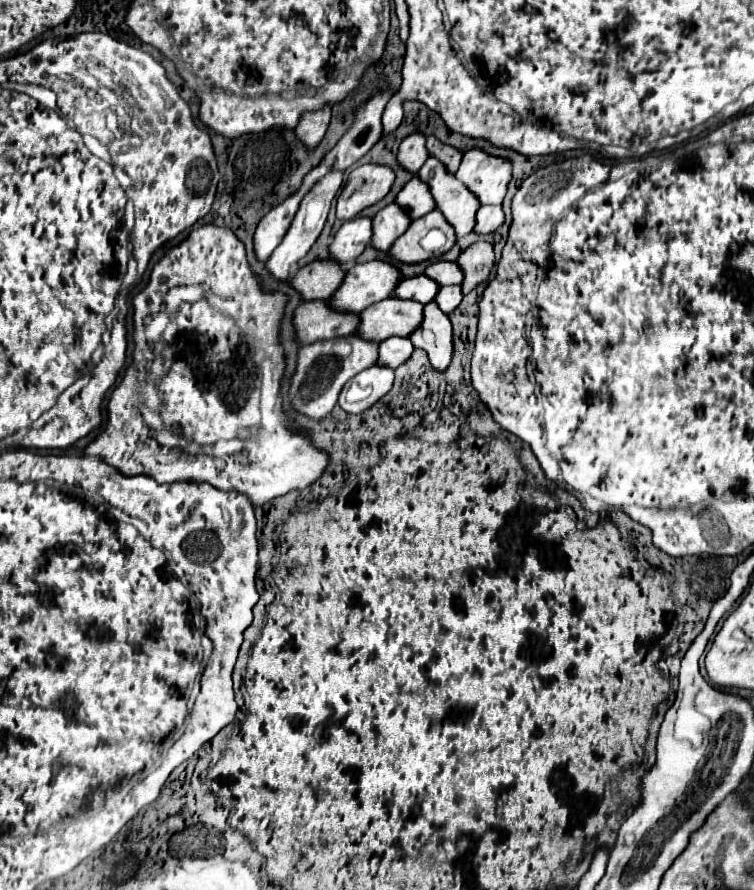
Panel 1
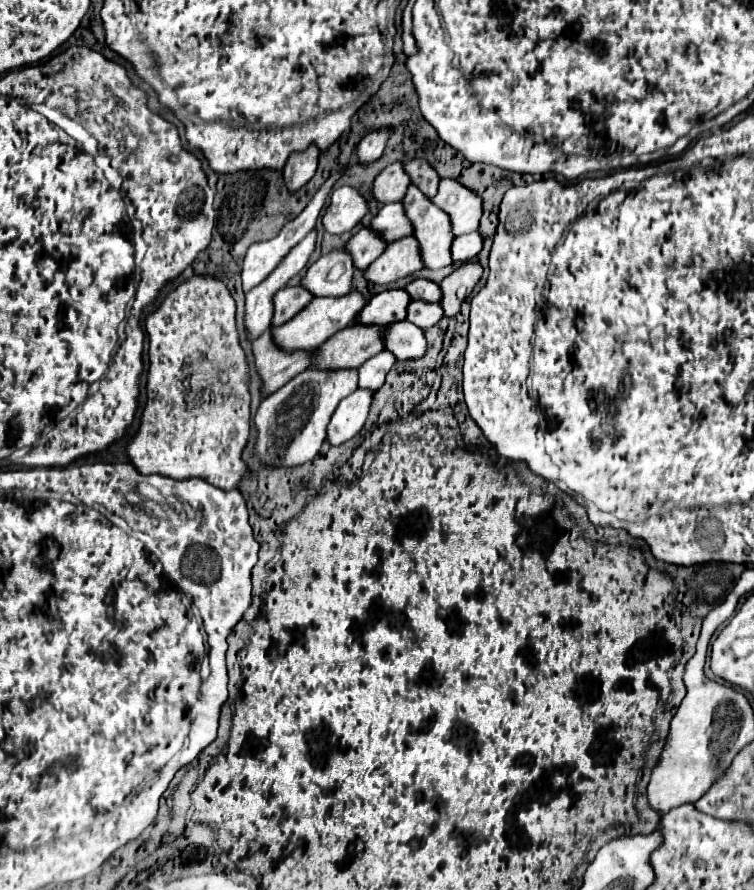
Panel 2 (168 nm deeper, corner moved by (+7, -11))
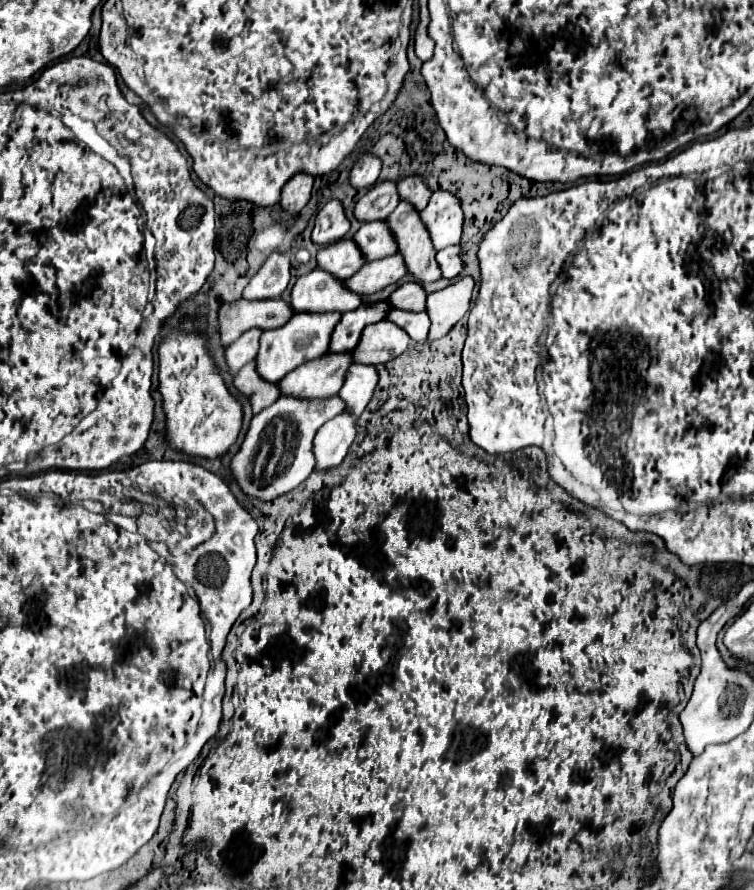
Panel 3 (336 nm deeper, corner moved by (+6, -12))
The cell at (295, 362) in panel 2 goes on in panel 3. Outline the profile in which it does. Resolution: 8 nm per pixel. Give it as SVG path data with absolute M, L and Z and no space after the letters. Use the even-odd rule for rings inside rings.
M255 361L247 363L241 367L241 371L235 375L235 387L249 397L251 405L253 405L253 413L259 413L261 409L269 407L271 403L275 403L281 397L281 389L279 383L269 383L265 381L259 373L257 373L257 365Z

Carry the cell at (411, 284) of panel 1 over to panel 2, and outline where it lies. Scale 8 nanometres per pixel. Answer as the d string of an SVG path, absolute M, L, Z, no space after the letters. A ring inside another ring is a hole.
M404 290L380 292L370 298L370 302L362 308L362 312L358 312L356 322L362 322L362 326L374 326L374 324L386 326L392 322L400 322L406 316L390 316L390 314L394 314L394 312L406 314L408 302L410 302L410 296Z

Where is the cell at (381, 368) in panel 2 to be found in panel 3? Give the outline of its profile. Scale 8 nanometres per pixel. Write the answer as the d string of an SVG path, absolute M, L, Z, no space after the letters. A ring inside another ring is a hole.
M355 363L355 367L351 367L351 371L347 371L347 379L339 391L339 397L353 411L353 415L363 413L363 409L367 407L367 403L373 397L377 381L379 381L379 373L377 373L375 365Z

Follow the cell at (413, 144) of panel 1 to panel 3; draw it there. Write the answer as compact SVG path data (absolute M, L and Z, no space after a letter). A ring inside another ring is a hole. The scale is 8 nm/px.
M395 181L375 183L355 205L355 217L361 221L369 219L387 219L391 211L399 205L399 193Z

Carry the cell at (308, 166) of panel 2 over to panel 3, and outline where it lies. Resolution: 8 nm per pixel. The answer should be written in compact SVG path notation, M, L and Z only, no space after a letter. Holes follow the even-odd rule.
M307 173L293 175L285 183L285 187L281 191L281 205L283 205L283 209L289 211L289 213L299 213L305 207L305 203L309 201L309 197L311 197L313 181L315 181L315 177L307 175Z

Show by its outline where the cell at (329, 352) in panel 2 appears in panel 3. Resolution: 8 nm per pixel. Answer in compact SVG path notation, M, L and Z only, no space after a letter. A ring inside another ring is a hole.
M331 353L305 361L295 371L287 373L279 385L281 393L295 397L331 397L343 387L343 379L353 365L353 353Z

